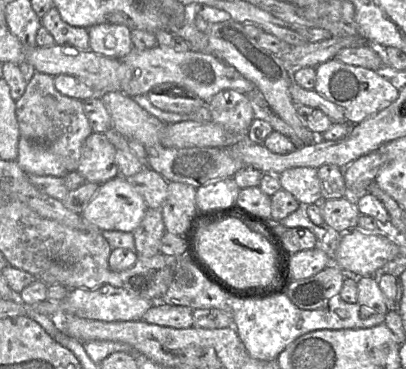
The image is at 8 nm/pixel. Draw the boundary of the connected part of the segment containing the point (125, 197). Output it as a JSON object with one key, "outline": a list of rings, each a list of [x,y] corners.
{"outline":[[[118,175],[100,185],[80,215],[96,229],[132,233],[147,210],[143,197],[125,177]]]}

